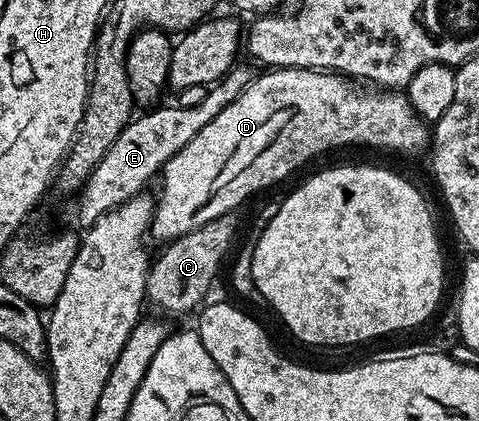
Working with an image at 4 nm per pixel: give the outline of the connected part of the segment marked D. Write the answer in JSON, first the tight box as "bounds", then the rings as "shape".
{"bounds":[149,68,428,242],"shape":[[[273,68],[264,73],[264,76],[256,75],[252,79],[251,85],[240,96],[233,98],[233,102],[229,102],[229,106],[225,106],[225,110],[221,110],[221,114],[217,114],[217,118],[213,118],[213,122],[209,122],[209,126],[205,126],[205,130],[201,130],[201,134],[197,134],[193,138],[193,142],[189,142],[189,146],[185,146],[177,154],[173,154],[173,158],[169,158],[169,162],[161,173],[163,185],[159,188],[159,196],[157,195],[155,200],[155,213],[151,219],[149,236],[152,241],[154,239],[163,240],[162,242],[173,241],[178,236],[184,236],[205,226],[205,222],[213,222],[213,218],[234,213],[236,211],[234,208],[242,200],[247,200],[254,192],[259,192],[262,188],[267,188],[270,184],[285,179],[290,172],[297,171],[302,164],[309,163],[314,156],[319,156],[322,152],[329,151],[330,148],[347,148],[350,144],[364,144],[367,148],[388,148],[391,152],[415,152],[418,148],[425,147],[424,149],[426,149],[428,147],[428,125],[416,114],[402,91],[368,90],[366,87],[352,82],[346,76],[334,72],[318,72],[316,68]]]}

